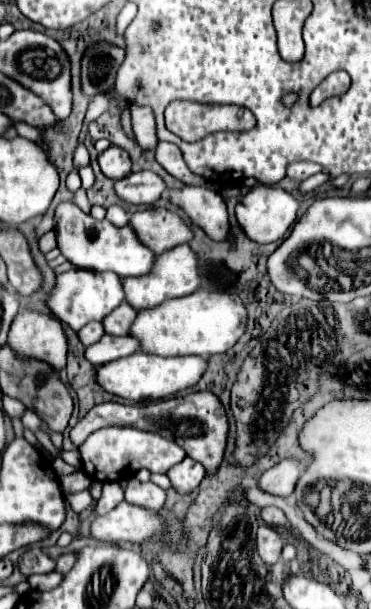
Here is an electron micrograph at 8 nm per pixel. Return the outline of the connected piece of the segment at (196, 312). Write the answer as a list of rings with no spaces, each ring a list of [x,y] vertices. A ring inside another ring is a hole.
[[[196,290],[192,296],[168,300],[150,310],[140,310],[136,322],[132,324],[130,336],[140,340],[142,352],[152,352],[160,356],[198,354],[202,358],[210,358],[232,348],[246,332],[246,326],[248,312],[238,294]]]

